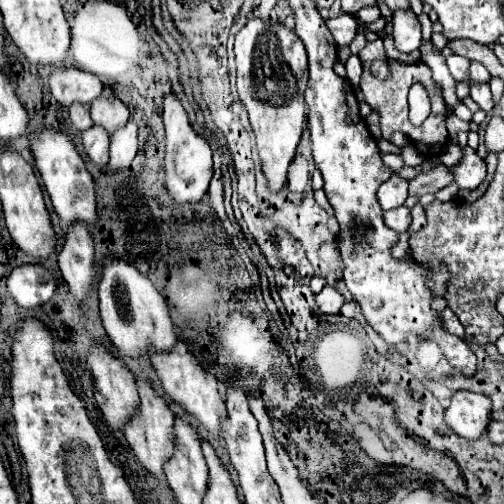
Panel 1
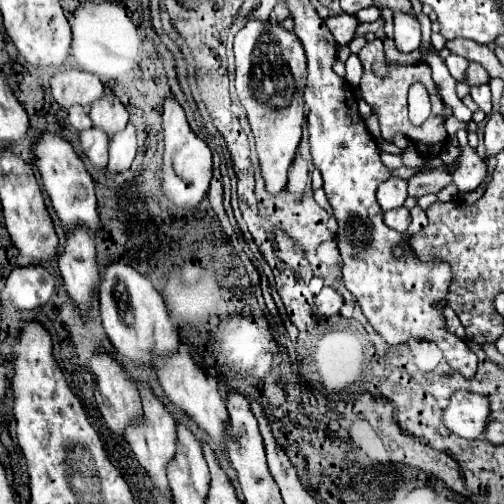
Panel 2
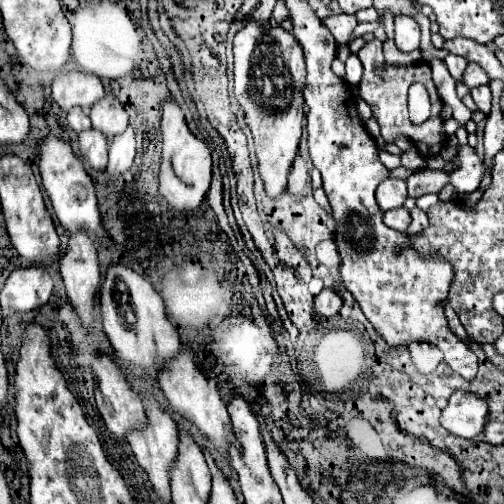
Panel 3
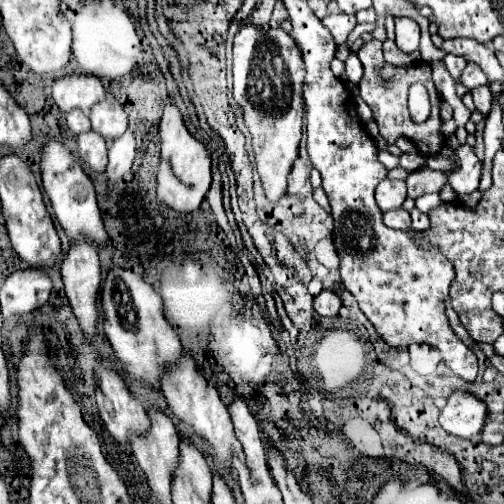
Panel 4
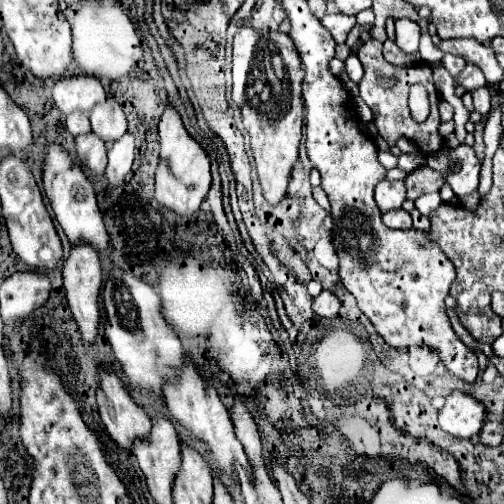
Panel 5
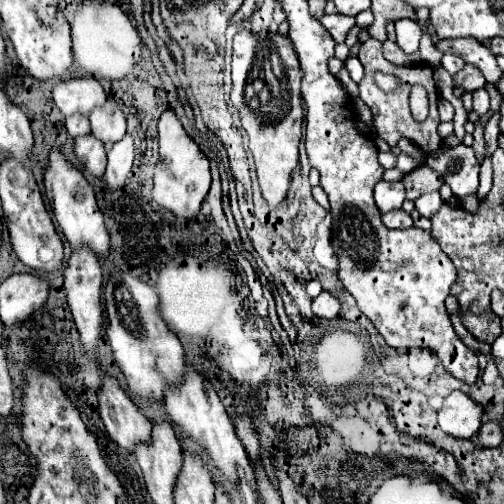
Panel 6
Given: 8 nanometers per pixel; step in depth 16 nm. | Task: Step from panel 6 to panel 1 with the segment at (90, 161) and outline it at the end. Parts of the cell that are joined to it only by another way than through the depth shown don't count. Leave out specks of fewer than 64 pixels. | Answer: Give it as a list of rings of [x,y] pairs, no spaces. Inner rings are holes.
[[[92,126],[92,128],[84,130],[80,134],[80,138],[82,138],[82,146],[84,146],[84,152],[88,154],[88,158],[96,166],[104,168],[108,164],[108,144],[110,144],[110,138],[104,132],[104,128]]]

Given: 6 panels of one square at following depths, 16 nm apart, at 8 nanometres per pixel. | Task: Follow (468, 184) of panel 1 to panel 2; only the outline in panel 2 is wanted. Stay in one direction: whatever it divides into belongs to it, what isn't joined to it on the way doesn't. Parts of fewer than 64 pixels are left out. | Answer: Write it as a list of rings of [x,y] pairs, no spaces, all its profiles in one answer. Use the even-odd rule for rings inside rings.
[[[462,146],[458,160],[452,164],[444,164],[444,160],[438,156],[430,158],[428,164],[430,168],[448,168],[448,172],[452,172],[452,184],[458,188],[458,192],[476,190],[486,176],[486,164],[470,146]]]

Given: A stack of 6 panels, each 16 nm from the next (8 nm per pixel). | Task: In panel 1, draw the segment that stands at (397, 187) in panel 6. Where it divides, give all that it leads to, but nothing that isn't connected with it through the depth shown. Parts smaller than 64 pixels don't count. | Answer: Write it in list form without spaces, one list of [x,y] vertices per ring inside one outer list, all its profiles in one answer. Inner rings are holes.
[[[392,176],[378,188],[378,202],[380,202],[382,210],[398,208],[404,204],[406,198],[408,198],[408,180],[404,180],[404,178]]]

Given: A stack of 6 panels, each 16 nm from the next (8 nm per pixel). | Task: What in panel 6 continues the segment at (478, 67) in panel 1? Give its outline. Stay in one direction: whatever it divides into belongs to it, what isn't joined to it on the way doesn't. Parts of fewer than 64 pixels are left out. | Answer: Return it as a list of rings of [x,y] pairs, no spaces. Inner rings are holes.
[[[466,64],[456,76],[452,76],[452,80],[454,80],[454,86],[462,88],[464,92],[474,92],[474,90],[478,90],[478,88],[482,88],[486,84],[480,70],[470,66],[470,64]]]

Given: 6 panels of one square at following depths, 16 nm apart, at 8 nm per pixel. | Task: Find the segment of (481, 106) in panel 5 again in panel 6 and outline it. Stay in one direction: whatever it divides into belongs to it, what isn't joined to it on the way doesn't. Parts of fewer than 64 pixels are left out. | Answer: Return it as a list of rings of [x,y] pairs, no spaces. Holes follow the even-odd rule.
[[[484,88],[476,90],[474,92],[474,102],[472,102],[472,110],[478,114],[478,116],[484,116],[488,112],[488,104],[490,104],[490,98],[488,98],[488,92]]]

